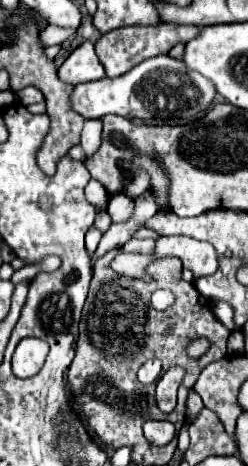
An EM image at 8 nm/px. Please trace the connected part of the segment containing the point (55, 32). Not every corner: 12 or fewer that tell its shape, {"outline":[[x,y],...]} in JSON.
{"outline":[[46,25],[40,33],[44,47],[64,43],[76,29]]}

